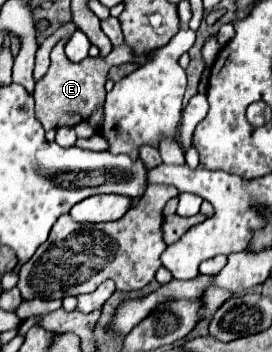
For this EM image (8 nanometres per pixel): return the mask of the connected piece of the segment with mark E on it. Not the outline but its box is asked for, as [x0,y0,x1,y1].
[34,36,148,131]

